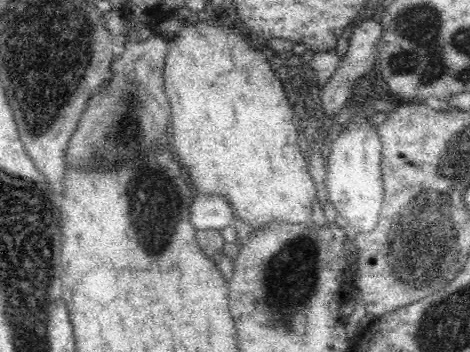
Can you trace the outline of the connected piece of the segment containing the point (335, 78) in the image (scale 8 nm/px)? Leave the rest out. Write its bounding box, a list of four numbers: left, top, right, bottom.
[321,17,381,114]

